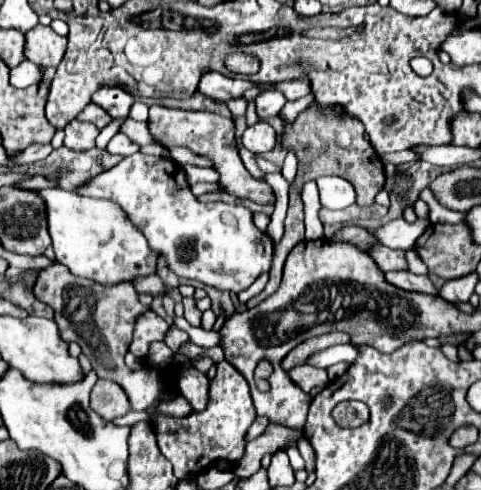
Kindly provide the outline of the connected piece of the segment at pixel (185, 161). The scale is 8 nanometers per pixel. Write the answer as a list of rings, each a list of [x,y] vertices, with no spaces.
[[[172,147],[172,149],[168,149],[168,153],[180,165],[194,165],[194,167],[208,167],[208,169],[212,169],[212,161],[208,157],[200,157],[196,153],[188,151],[186,147]]]

